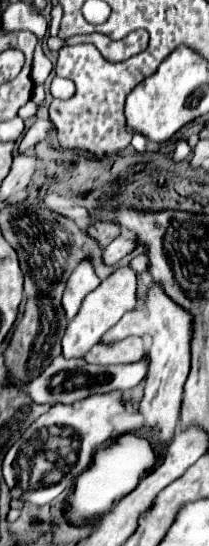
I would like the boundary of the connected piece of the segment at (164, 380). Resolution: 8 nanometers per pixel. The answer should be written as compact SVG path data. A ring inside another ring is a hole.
M155 282L147 296L143 298L143 308L129 310L109 332L103 334L101 344L115 344L128 336L145 336L149 334L153 338L151 342L151 378L147 378L145 396L141 400L141 414L145 416L145 430L151 432L159 444L167 444L177 426L181 398L183 398L183 384L189 374L189 344L193 336L193 316L181 308L177 302L173 302L159 282Z

